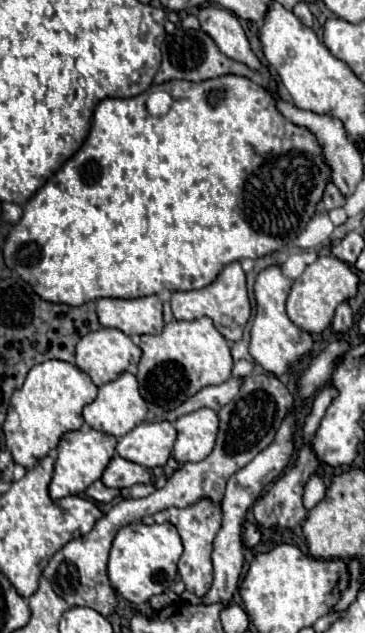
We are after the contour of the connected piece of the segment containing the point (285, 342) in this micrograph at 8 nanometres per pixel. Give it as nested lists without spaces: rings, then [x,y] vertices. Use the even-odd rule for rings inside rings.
[[[269,266],[259,272],[255,282],[255,298],[257,298],[257,314],[251,328],[251,344],[249,354],[259,362],[267,372],[275,376],[283,376],[291,366],[295,366],[303,356],[307,356],[313,348],[313,338],[309,332],[293,324],[285,312],[285,302],[291,290],[291,280],[287,280],[277,266]]]

